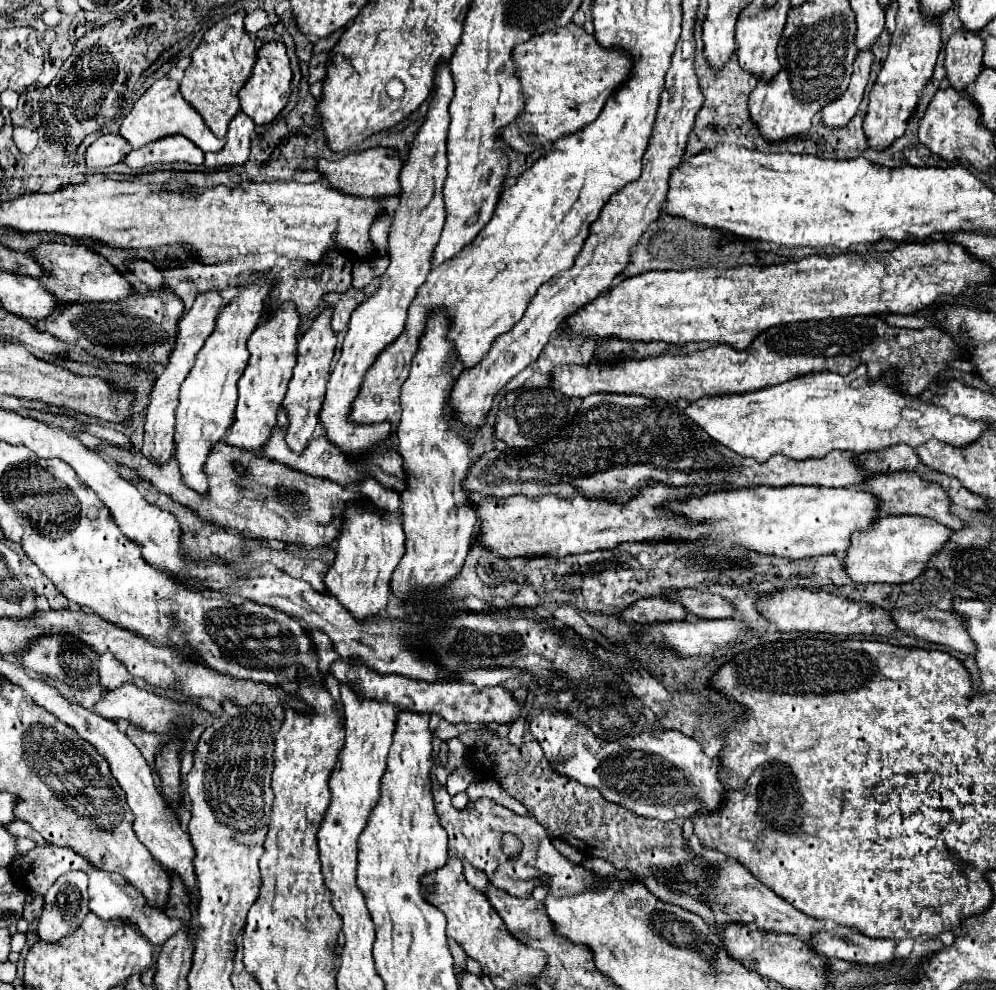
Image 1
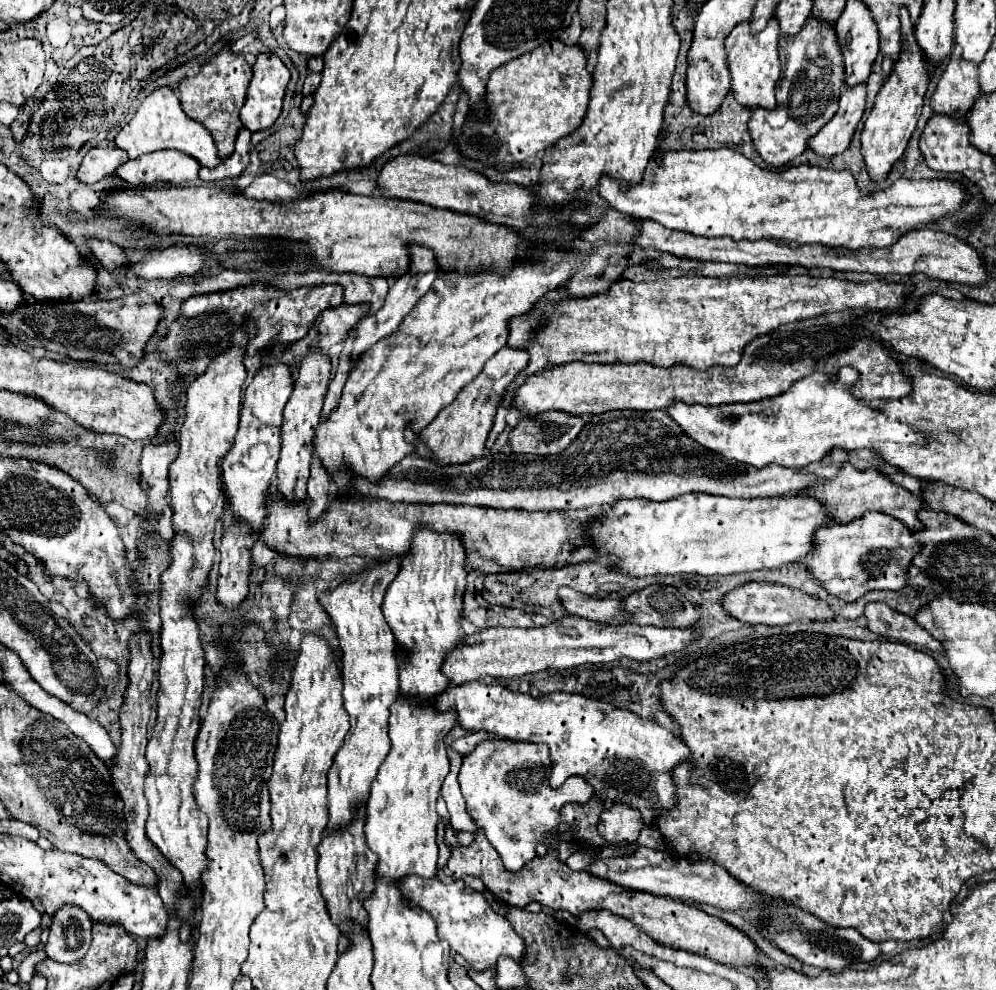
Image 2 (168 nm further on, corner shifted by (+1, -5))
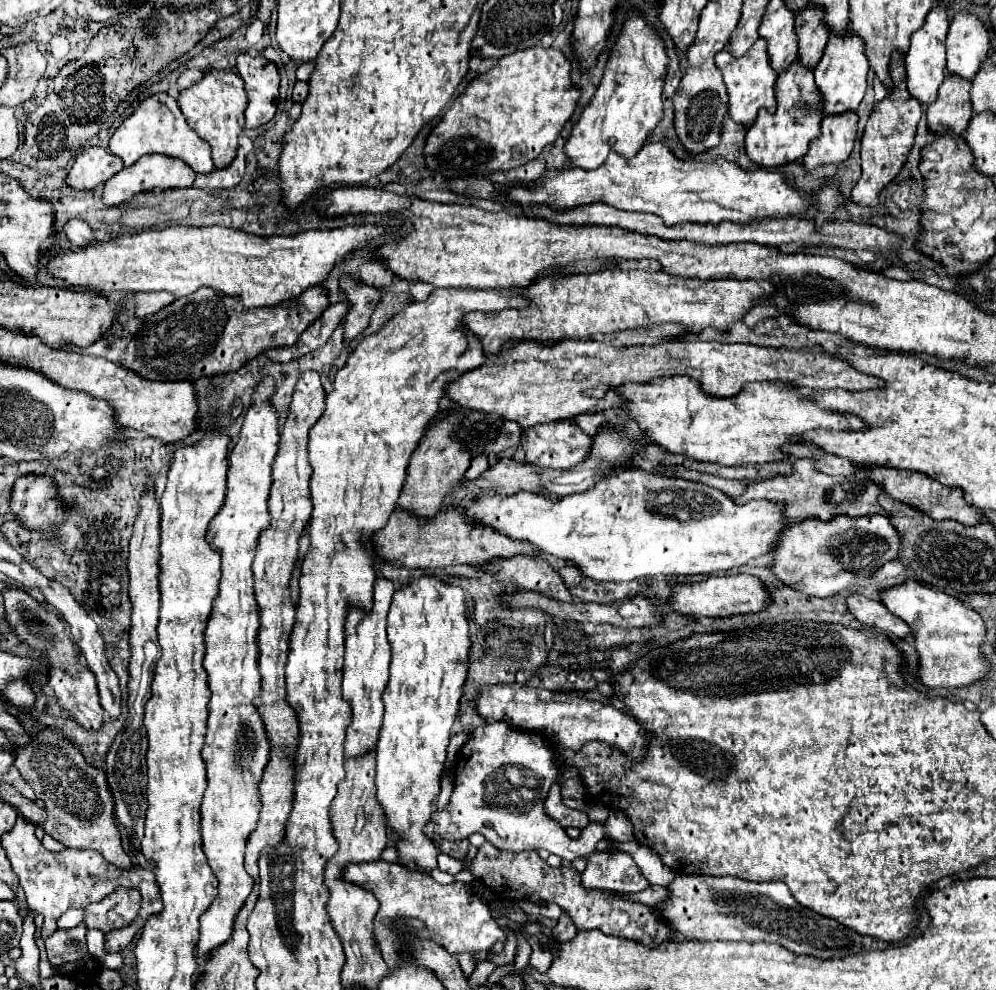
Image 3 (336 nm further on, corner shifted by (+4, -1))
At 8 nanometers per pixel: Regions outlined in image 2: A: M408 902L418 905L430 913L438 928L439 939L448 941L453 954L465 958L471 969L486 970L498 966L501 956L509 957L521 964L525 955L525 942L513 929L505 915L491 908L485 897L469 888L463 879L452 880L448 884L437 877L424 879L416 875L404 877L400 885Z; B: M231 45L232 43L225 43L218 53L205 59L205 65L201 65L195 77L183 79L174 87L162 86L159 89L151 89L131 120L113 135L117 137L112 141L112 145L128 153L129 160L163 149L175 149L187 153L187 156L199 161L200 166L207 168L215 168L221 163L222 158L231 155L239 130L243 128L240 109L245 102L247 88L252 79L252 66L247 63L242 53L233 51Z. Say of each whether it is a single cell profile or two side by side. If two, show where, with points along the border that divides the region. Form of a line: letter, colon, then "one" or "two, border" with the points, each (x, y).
A: one
B: two, border (174, 87), (173, 91), (182, 110), (208, 130), (216, 151), (221, 158)

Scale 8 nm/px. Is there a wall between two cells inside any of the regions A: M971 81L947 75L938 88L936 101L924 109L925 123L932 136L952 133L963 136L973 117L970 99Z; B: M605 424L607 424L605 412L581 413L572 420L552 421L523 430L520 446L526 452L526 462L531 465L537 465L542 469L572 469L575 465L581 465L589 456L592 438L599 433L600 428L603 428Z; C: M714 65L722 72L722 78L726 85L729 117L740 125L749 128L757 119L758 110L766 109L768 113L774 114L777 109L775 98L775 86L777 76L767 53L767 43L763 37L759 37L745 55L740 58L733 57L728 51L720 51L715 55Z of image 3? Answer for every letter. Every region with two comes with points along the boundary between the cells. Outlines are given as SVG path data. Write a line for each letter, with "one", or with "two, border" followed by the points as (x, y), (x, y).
A: one
B: two, border (570, 420), (581, 430), (591, 439)
C: one

